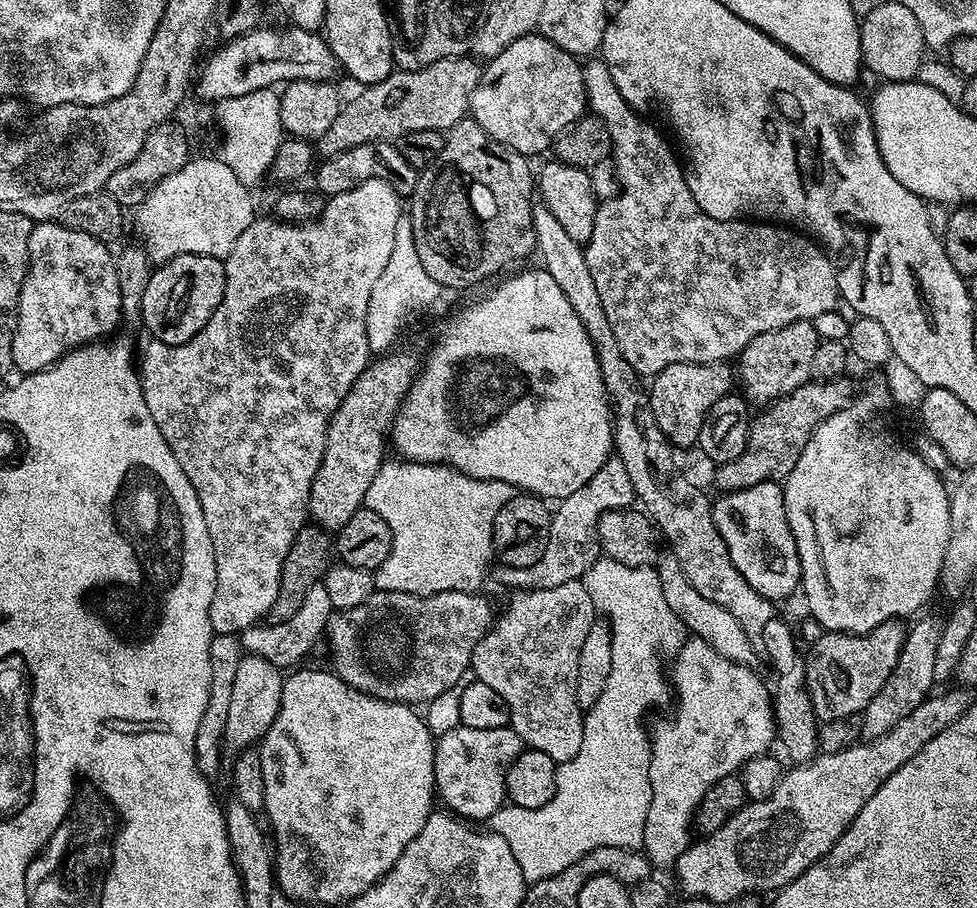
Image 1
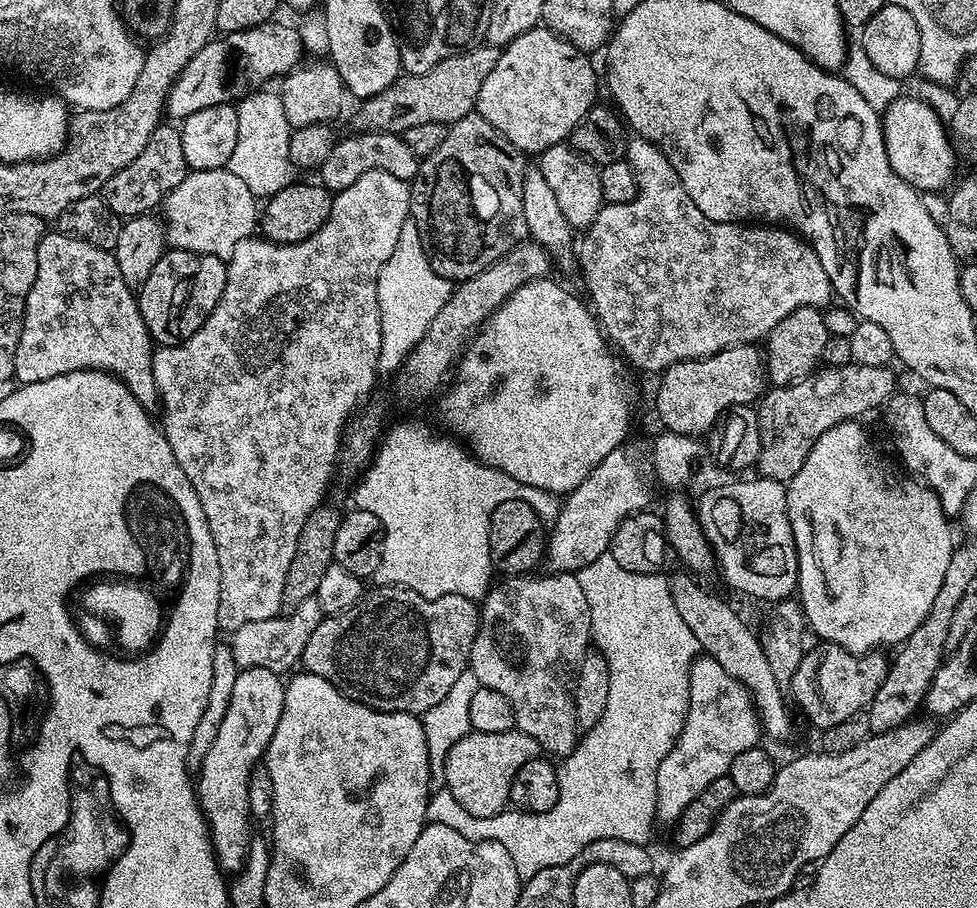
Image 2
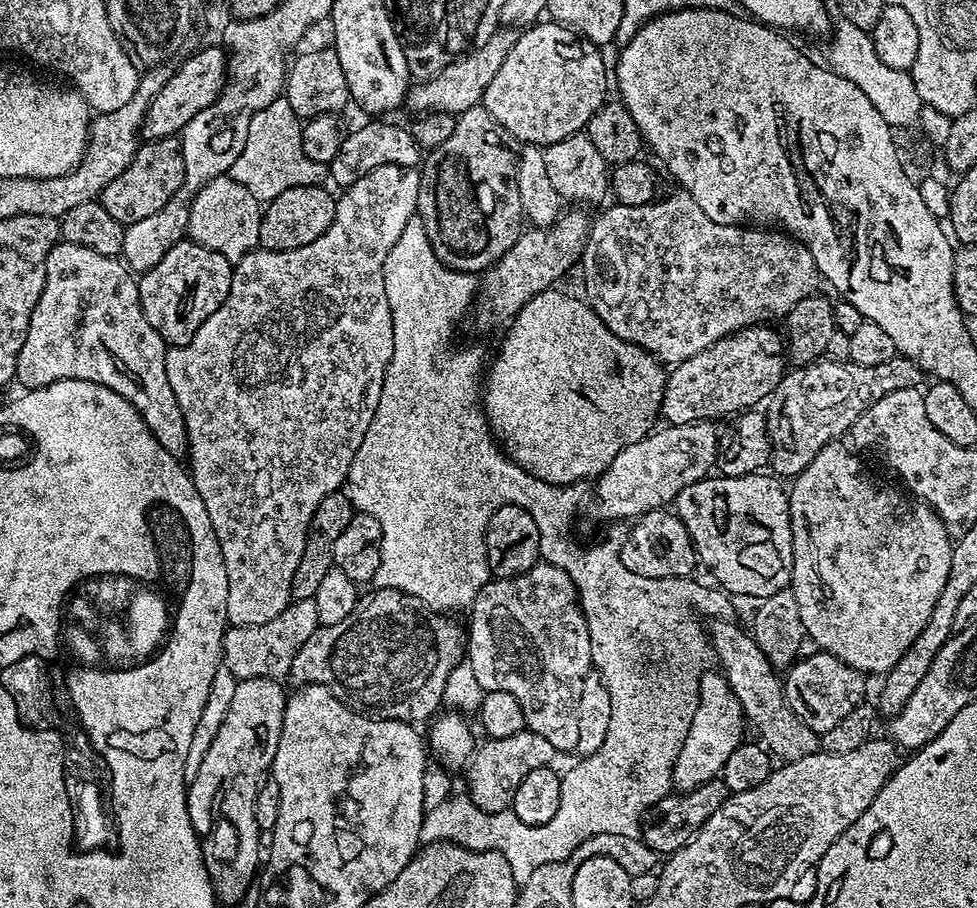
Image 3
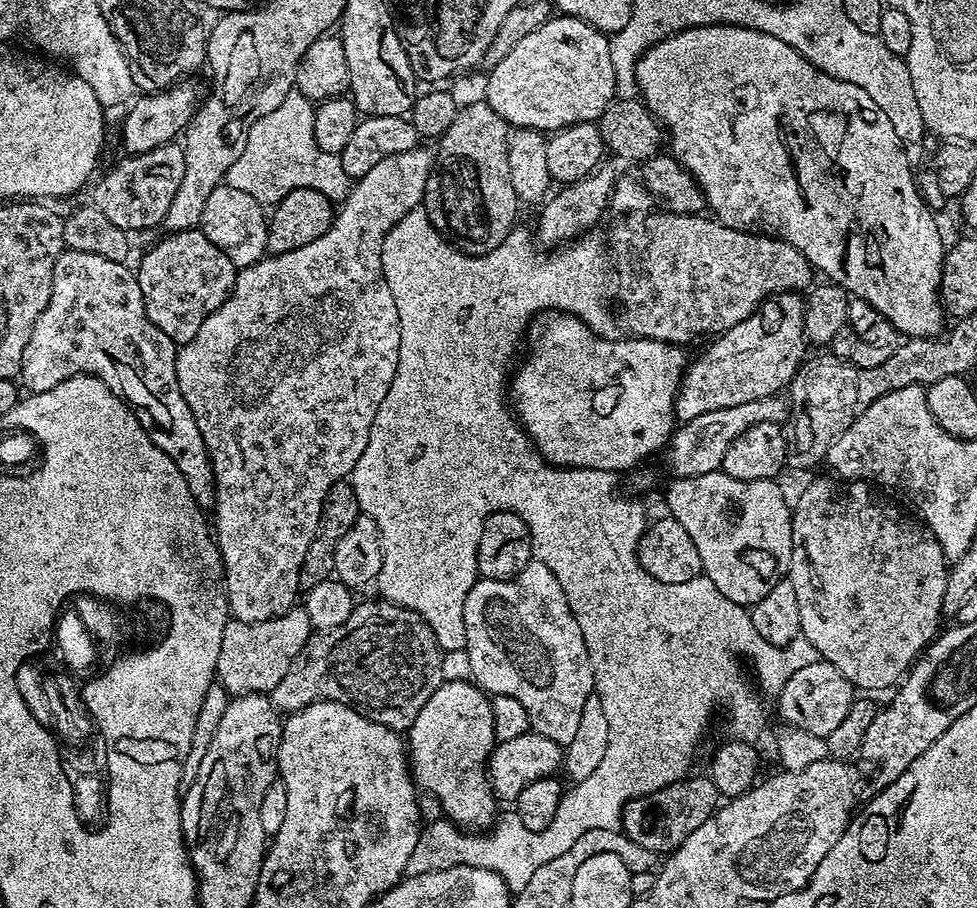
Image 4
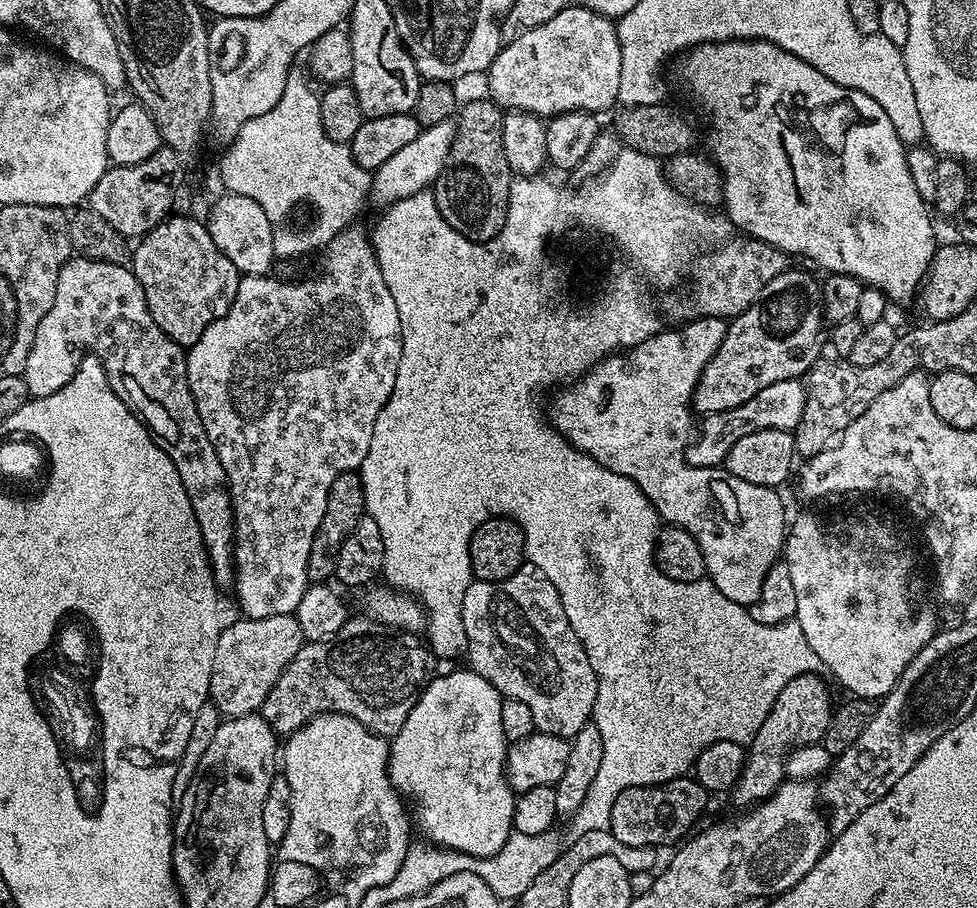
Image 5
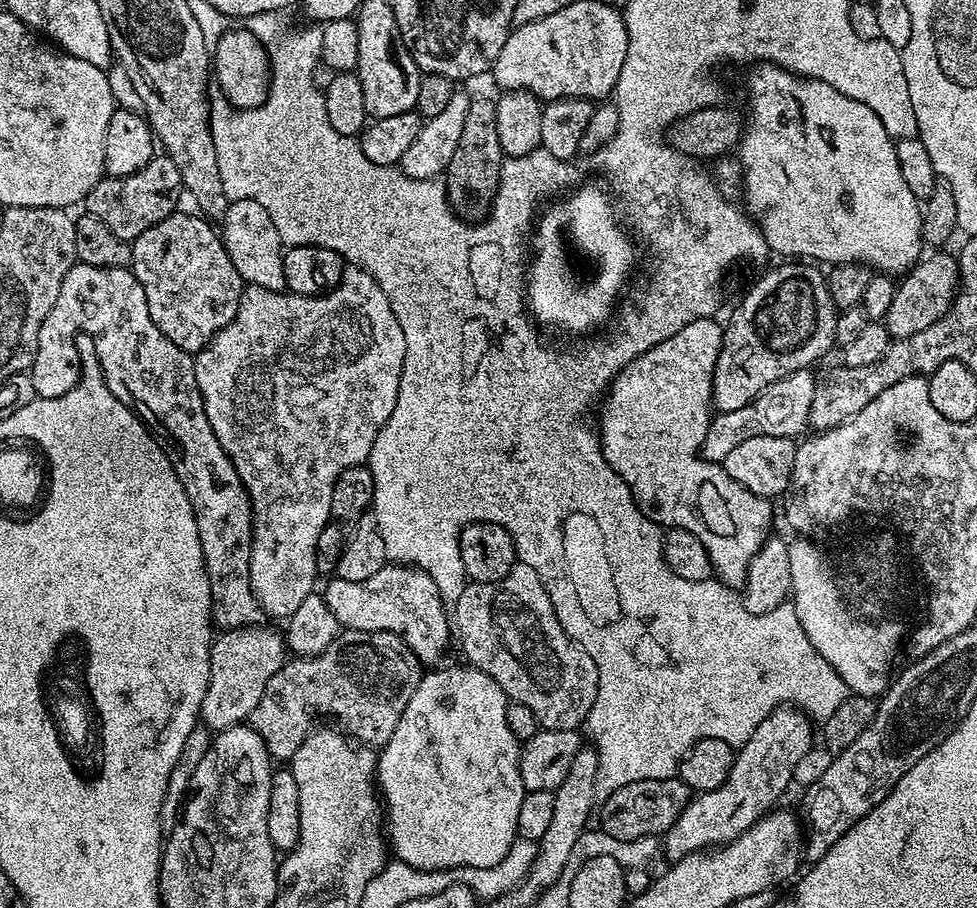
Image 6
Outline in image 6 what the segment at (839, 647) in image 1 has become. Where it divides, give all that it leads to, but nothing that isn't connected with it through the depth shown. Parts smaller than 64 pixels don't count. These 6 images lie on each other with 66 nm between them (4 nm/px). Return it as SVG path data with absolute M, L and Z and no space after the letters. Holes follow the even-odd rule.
M795 706L775 708L762 726L750 734L745 744L739 745L736 761L718 790L701 792L688 801L686 810L662 837L662 852L675 862L691 852L703 852L736 840L750 826L777 807L788 787L793 787L794 766L814 747L813 721Z

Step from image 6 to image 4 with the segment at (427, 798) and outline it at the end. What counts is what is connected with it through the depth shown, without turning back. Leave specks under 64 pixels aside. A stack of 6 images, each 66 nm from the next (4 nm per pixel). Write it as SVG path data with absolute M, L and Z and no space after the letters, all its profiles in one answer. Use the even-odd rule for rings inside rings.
M452 680L449 684L442 685L441 688L440 685L433 687L426 706L418 710L418 718L414 718L411 728L407 729L406 747L410 757L413 780L423 791L425 788L426 791L436 795L437 802L444 807L443 815L454 824L461 826L473 824L476 827L473 829L484 830L493 823L497 815L498 804L491 788L488 787L488 777L484 767L498 741L494 734L491 699L483 688L465 680Z

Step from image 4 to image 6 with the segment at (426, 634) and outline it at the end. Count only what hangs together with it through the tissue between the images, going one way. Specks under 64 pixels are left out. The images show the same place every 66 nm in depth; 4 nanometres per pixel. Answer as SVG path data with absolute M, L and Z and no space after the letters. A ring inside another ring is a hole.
M350 628L337 634L334 642L330 642L330 646L322 650L322 654L292 658L284 663L278 674L274 674L270 682L266 682L266 690L262 690L262 698L258 698L258 706L254 706L252 711L250 727L260 735L268 755L276 762L291 761L298 746L302 746L304 739L321 722L343 730L361 745L383 746L394 734L402 718L402 710L406 710L410 698L414 698L414 690L418 690L421 675L420 660L404 644L401 636Z

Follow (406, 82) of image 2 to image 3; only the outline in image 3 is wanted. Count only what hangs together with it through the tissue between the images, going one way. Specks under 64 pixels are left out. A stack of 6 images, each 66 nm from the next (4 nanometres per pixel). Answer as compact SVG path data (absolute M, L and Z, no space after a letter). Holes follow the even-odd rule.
M511 26L497 27L495 34L480 40L477 47L470 52L465 52L454 62L450 62L450 66L446 66L436 76L413 83L406 97L406 108L409 108L412 114L429 112L459 114L470 110L475 104L483 101L486 86L490 86L494 74L498 74L502 62L506 62L506 54L510 54L514 42L518 42L519 37L520 32Z

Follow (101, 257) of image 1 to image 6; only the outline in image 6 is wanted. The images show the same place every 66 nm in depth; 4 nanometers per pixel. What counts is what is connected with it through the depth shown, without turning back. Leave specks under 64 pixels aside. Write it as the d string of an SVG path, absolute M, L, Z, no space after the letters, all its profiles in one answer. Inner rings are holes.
M77 262L70 270L66 270L66 278L62 278L62 290L58 290L58 302L54 302L54 310L46 314L46 322L42 322L42 330L38 330L38 350L30 369L37 397L58 398L80 380L82 359L80 360L80 352L76 349L76 335L79 332L92 339L92 344L96 347L95 359L104 372L105 382L114 395L126 407L131 408L148 427L148 431L160 441L161 448L168 455L170 466L174 466L174 474L178 474L182 482L182 490L186 490L186 498L190 498L194 522L198 522L202 558L206 574L210 578L213 625L220 630L263 625L266 613L250 586L252 503L242 478L238 478L238 470L234 470L234 462L226 454L226 450L222 450L218 438L214 438L214 430L210 430L210 418L206 418L206 406L194 378L195 359L174 346L174 342L170 342L170 338L166 338L166 334L162 334L162 330L154 326L154 318L150 318L150 306L146 306L146 294L132 271Z

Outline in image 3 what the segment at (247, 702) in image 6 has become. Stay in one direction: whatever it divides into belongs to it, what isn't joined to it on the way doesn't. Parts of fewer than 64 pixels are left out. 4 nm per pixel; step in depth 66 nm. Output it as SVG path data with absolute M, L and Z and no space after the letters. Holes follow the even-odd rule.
M293 600L278 618L270 618L270 622L262 622L247 628L232 626L225 631L222 645L222 664L234 674L237 680L250 678L284 678L288 676L290 666L294 662L294 654L302 650L306 638L321 627L315 600Z

